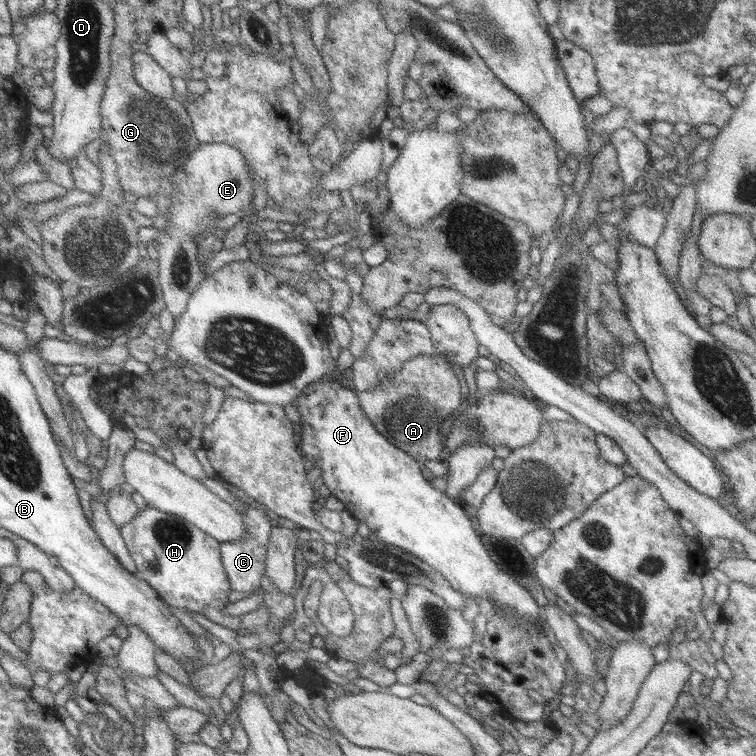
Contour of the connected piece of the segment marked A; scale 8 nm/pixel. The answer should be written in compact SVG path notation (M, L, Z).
M419 355L401 363L401 369L371 389L356 393L357 403L373 428L391 444L416 461L443 459L443 445L438 425L464 403L459 393L459 380L445 359Z

